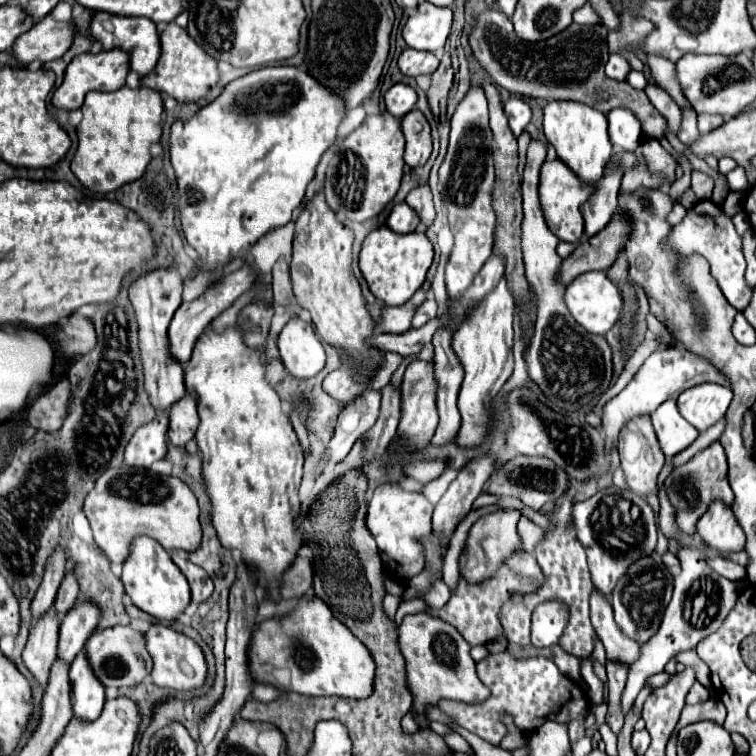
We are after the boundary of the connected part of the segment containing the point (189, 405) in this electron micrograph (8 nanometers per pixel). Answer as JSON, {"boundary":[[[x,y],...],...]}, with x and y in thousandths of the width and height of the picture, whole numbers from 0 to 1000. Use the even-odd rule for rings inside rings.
{"boundary":[[[245,522],[242,530],[231,533],[226,541],[226,560],[224,560],[224,583],[234,591],[245,591],[253,581],[258,581],[258,570],[263,565],[263,552],[258,541],[258,522]]]}

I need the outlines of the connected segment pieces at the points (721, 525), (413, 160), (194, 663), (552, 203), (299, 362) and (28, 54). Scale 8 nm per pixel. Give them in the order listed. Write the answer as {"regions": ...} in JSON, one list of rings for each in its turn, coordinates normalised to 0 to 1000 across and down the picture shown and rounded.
{"regions":[[[[954,660],[943,663],[935,679],[922,689],[922,705],[948,729],[983,729],[985,721],[985,705],[972,679]]],[[[554,144],[541,147],[530,157],[530,171],[538,187],[536,194],[536,216],[541,221],[562,218],[570,205],[570,171],[562,152]]],[[[202,824],[200,832],[192,837],[192,856],[202,872],[202,885],[200,885],[200,901],[210,909],[226,909],[234,914],[250,914],[258,909],[266,909],[274,893],[274,880],[271,869],[266,864],[266,856],[250,845],[247,840],[213,827]]],[[[742,210],[721,213],[716,221],[716,242],[713,242],[713,263],[724,290],[726,303],[750,321],[763,321],[771,311],[771,287],[766,274],[790,253],[792,242],[771,242]]],[[[388,419],[374,433],[366,459],[380,493],[393,501],[411,501],[430,485],[430,462],[401,419]]],[[[67,20],[46,30],[36,44],[25,46],[17,57],[17,75],[25,86],[41,81],[70,81],[78,78],[97,54],[97,30],[73,28]]]]}

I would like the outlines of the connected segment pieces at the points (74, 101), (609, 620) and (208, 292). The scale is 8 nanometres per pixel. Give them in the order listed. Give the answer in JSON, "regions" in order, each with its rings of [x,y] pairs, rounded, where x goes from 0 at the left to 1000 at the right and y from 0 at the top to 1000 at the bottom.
{"regions":[[[[134,67],[128,73],[110,70],[89,86],[86,104],[83,104],[81,115],[70,123],[67,136],[75,144],[99,147],[110,139],[110,131],[118,120],[155,120],[155,118],[160,118],[165,112],[168,94],[171,94],[171,78],[165,70],[157,70],[157,67]]],[[[790,779],[782,784],[782,824],[803,858],[803,872],[835,880],[845,869],[845,851],[832,845],[811,819],[808,798]]],[[[319,353],[303,364],[298,364],[295,369],[290,369],[290,374],[284,374],[282,380],[271,382],[271,388],[253,398],[253,401],[239,401],[237,409],[231,411],[229,422],[226,422],[226,430],[224,430],[224,467],[229,472],[229,478],[234,480],[247,480],[250,472],[253,472],[253,464],[255,464],[255,456],[258,456],[258,448],[269,440],[269,435],[292,414],[298,411],[316,390],[321,390],[337,372],[337,364],[329,358],[329,353]]]]}

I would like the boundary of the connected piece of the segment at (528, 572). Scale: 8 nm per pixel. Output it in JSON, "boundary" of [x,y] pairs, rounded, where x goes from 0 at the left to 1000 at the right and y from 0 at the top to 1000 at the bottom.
{"boundary":[[[687,729],[684,734],[673,737],[673,742],[668,742],[649,766],[642,766],[636,771],[620,771],[612,761],[607,761],[604,776],[594,798],[586,806],[581,806],[581,816],[597,824],[599,829],[604,829],[604,835],[612,840],[612,845],[620,853],[642,853],[655,843],[665,840],[663,824],[657,819],[657,808],[671,795],[671,787],[681,787],[681,782],[708,782],[708,776],[713,776],[716,769],[718,761],[713,755],[708,737],[694,729]]]}

